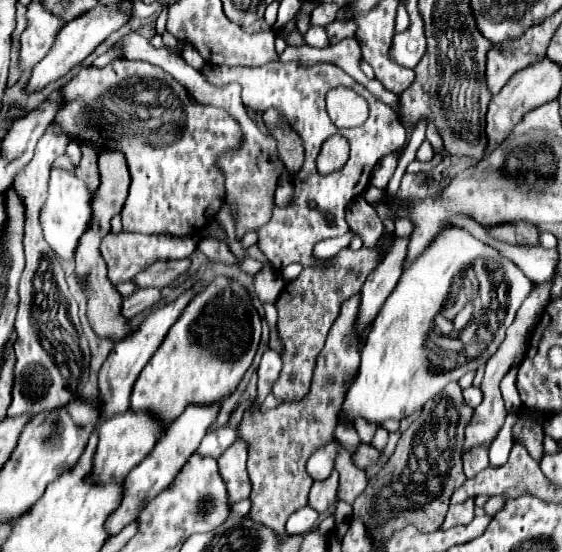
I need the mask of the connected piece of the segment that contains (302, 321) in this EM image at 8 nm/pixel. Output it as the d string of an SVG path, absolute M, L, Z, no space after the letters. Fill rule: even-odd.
M395 233L385 235L383 249L361 247L359 251L353 251L351 247L345 247L331 261L315 267L305 267L295 281L285 285L285 289L281 291L275 303L279 315L277 331L283 343L283 353L281 353L283 369L279 373L279 379L273 383L275 397L279 397L281 401L295 401L307 395L317 355L321 353L327 333L339 315L339 307L343 305L345 299L359 293L367 275L377 267L379 259L387 255L387 247L391 247L391 239L395 239Z

